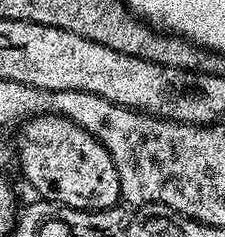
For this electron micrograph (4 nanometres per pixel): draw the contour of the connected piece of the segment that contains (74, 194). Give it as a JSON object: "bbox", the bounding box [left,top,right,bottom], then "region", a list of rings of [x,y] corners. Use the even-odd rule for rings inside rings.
{"bbox":[18,114,121,210],"region":[[[42,114],[38,118],[30,118],[23,123],[18,142],[18,166],[24,178],[37,190],[39,197],[45,202],[56,202],[60,206],[69,206],[75,210],[111,210],[121,201],[120,181],[114,168],[114,160],[110,160],[110,152],[90,132],[86,132],[78,124],[56,114]]]}

